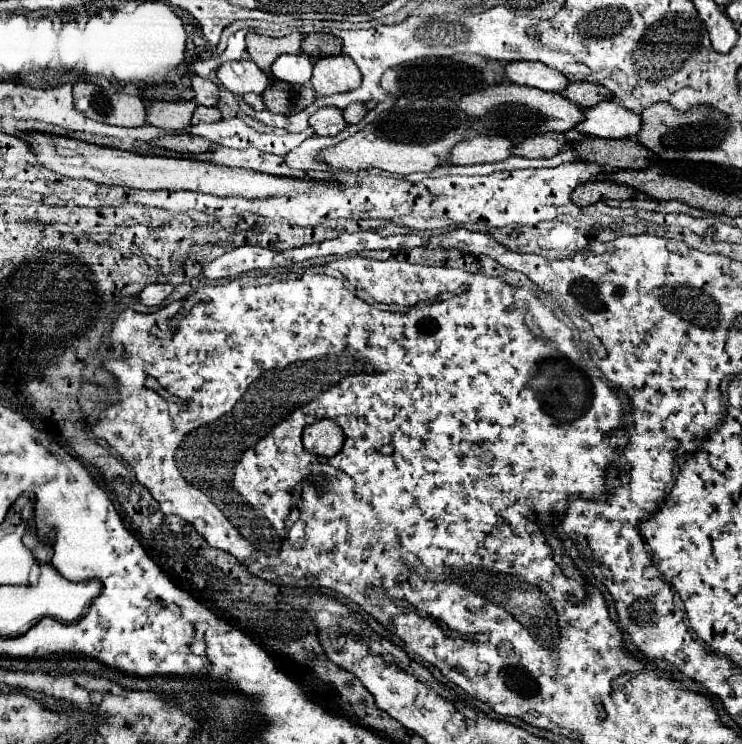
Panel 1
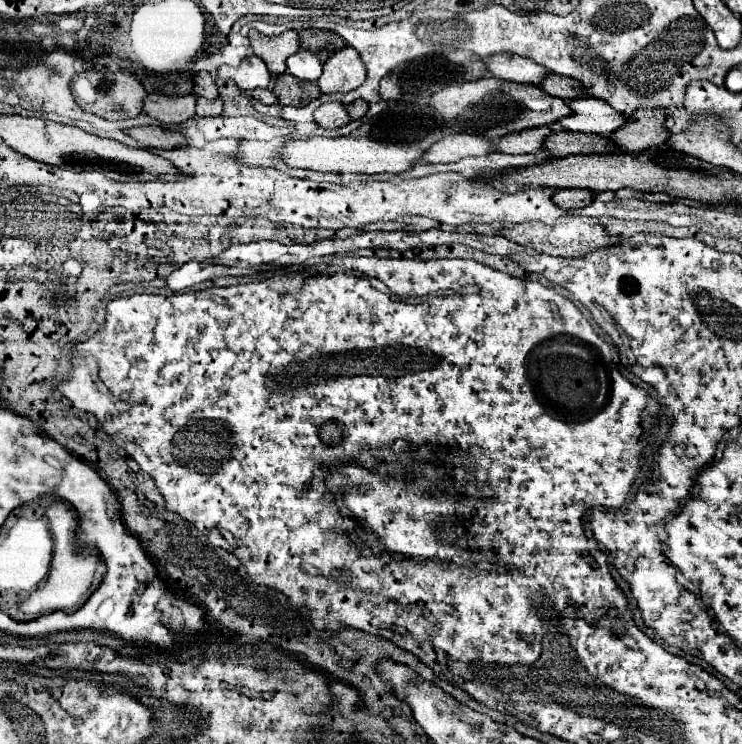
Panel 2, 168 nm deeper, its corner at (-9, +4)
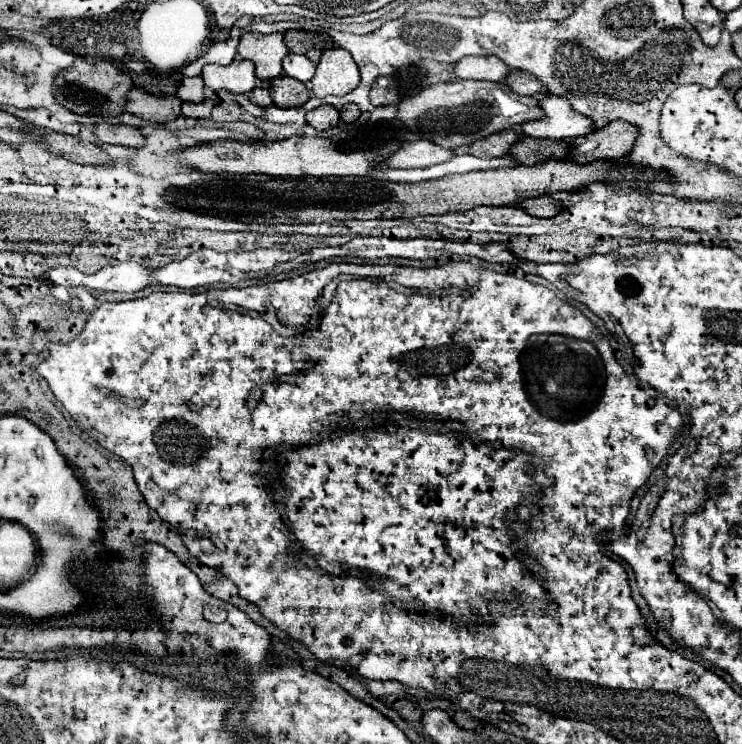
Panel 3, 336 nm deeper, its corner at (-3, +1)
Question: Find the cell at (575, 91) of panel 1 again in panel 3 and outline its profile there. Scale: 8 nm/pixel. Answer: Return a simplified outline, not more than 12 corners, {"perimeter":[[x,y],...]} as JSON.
{"perimeter":[[512,70],[504,84],[520,96],[546,94],[530,72]]}

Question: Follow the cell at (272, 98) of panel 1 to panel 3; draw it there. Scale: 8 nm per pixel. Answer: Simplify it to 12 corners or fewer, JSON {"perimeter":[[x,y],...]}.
{"perimeter":[[278,76],[270,82],[276,106],[302,106],[312,94],[306,84]]}

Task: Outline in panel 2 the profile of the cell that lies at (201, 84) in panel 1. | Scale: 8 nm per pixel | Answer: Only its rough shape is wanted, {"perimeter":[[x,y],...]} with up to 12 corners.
{"perimeter":[[210,73],[194,77],[194,95],[216,99],[218,87]]}

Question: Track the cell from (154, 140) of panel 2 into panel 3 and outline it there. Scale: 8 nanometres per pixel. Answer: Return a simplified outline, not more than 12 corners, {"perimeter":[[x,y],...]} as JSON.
{"perimeter":[[96,124],[100,142],[140,148],[144,136],[124,124]]}

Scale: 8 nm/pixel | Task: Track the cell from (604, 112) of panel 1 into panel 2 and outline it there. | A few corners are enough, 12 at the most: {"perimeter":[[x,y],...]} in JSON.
{"perimeter":[[582,97],[568,103],[568,131],[612,135],[626,117],[608,101]]}

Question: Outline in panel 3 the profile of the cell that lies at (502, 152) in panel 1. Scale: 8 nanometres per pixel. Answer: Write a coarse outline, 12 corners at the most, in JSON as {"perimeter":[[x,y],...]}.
{"perimeter":[[426,140],[402,144],[384,158],[388,168],[428,168],[452,150]]}

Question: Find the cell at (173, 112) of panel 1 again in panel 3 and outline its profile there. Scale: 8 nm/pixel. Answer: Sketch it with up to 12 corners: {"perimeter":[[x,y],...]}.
{"perimeter":[[130,88],[124,110],[142,120],[180,116],[176,96],[158,98]]}

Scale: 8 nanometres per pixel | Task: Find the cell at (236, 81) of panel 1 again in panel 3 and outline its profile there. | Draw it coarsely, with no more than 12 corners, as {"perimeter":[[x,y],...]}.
{"perimeter":[[236,58],[228,66],[206,64],[204,84],[212,90],[250,92],[254,64]]}

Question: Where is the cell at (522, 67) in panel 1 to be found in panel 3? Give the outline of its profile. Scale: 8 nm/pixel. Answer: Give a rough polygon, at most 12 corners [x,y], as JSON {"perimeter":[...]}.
{"perimeter":[[466,56],[456,78],[502,82],[508,66],[496,56]]}

